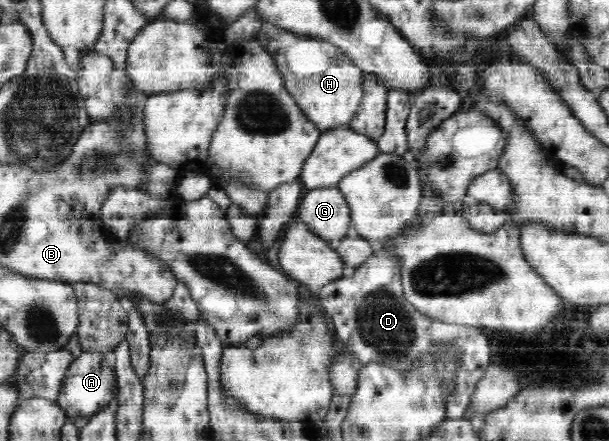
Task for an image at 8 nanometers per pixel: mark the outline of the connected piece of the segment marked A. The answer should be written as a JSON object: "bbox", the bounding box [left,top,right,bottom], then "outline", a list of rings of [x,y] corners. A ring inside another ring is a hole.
{"bbox":[57,352,118,419],"outline":[[[112,352],[108,353],[82,353],[74,363],[68,367],[66,377],[64,377],[64,383],[62,389],[60,389],[57,397],[57,405],[61,408],[64,405],[64,399],[68,403],[68,409],[72,409],[76,415],[70,416],[70,419],[77,417],[92,418],[96,413],[103,411],[116,397],[118,393],[118,383],[115,373],[116,359]]]}

